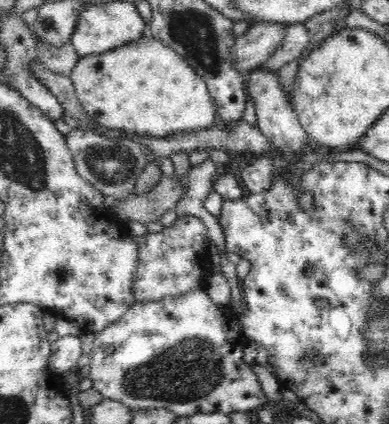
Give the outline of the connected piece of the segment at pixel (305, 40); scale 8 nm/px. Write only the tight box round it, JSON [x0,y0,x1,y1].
[263,23,310,73]

